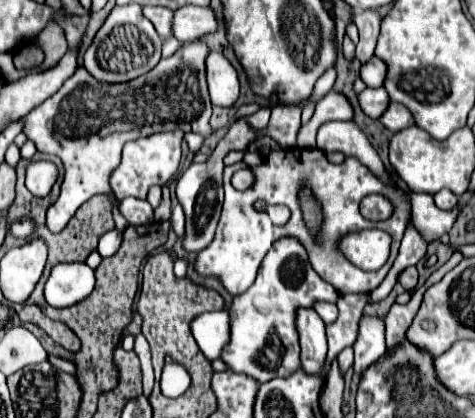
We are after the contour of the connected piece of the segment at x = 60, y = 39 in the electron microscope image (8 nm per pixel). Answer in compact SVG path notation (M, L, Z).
M49 22L37 36L35 36L35 42L39 42L39 46L43 48L45 52L45 62L41 64L43 70L55 66L61 56L65 54L67 50L67 42L65 42L65 36L63 36L63 30L55 24L55 22Z

